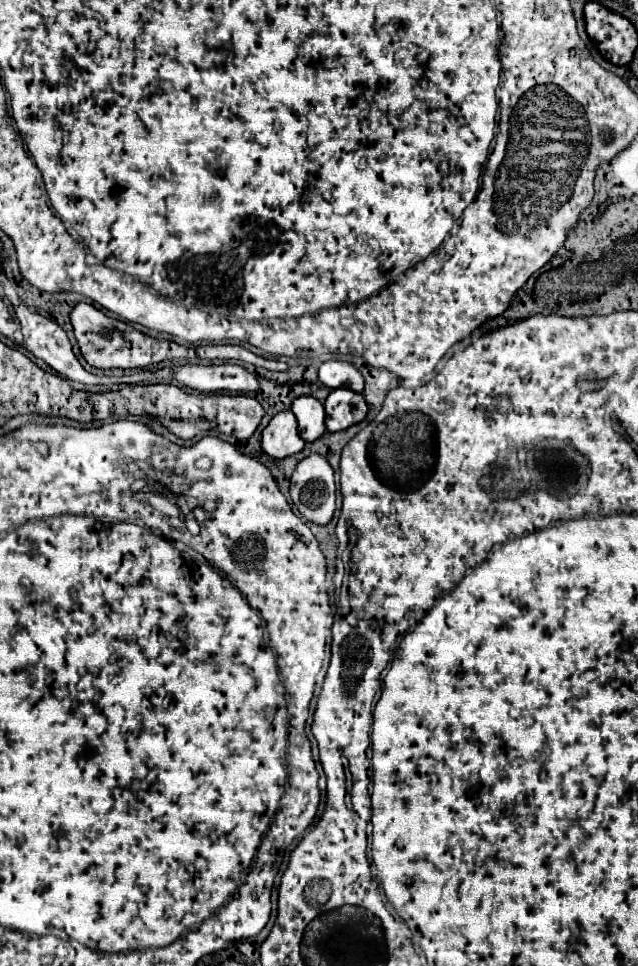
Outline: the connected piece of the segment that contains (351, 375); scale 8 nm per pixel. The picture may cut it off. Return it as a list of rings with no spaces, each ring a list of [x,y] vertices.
[[[345,360],[323,362],[321,368],[319,368],[319,380],[331,390],[347,386],[347,388],[353,388],[355,392],[363,392],[361,372],[353,364],[345,362]]]

